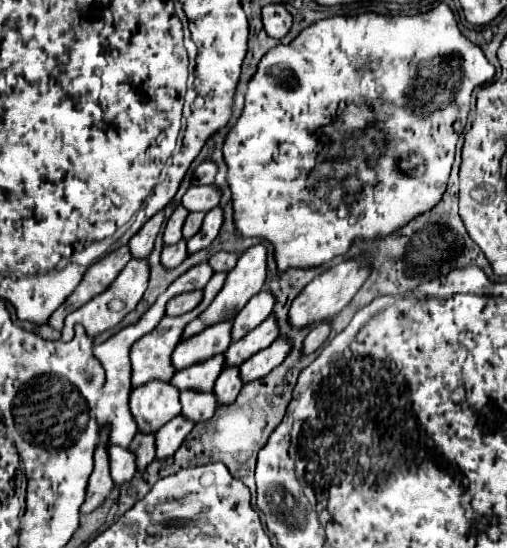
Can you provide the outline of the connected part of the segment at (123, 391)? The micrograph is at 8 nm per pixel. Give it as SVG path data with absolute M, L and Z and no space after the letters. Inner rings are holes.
M107 341L95 347L107 381L99 399L99 425L111 423L111 445L129 447L139 427L129 411L131 393L131 359L107 359Z

